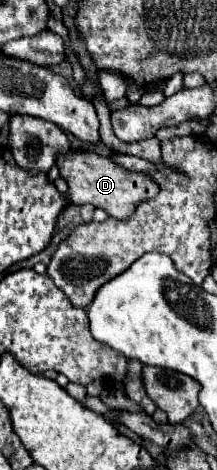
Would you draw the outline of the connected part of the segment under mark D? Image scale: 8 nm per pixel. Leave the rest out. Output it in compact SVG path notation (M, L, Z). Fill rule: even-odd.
M68 151L66 157L56 161L60 177L68 183L68 199L72 205L94 205L102 207L108 215L116 219L126 219L134 213L136 205L142 199L150 199L158 193L158 185L148 179L144 173L130 173L118 165L114 165L108 157L102 157L94 151Z

